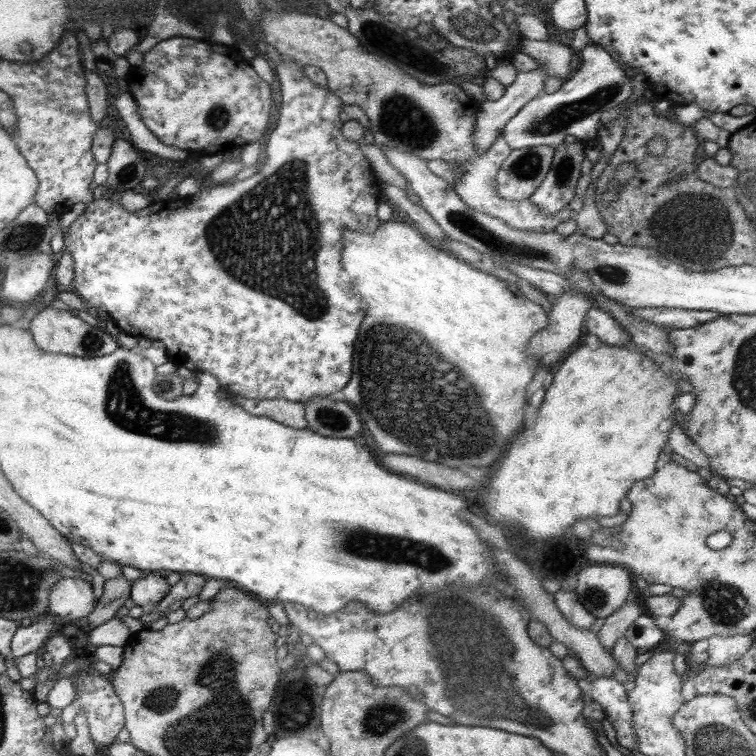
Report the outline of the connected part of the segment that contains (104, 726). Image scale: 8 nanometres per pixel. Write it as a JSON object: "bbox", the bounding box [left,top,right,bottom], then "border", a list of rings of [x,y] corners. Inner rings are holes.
{"bbox":[61,670,125,751],"border":[[[85,670],[74,678],[76,698],[72,704],[62,709],[61,717],[65,723],[72,723],[80,710],[84,710],[87,716],[89,732],[97,751],[106,751],[115,742],[118,733],[125,728],[125,712],[123,704],[115,693],[113,684],[108,675],[103,675],[93,670]]]}

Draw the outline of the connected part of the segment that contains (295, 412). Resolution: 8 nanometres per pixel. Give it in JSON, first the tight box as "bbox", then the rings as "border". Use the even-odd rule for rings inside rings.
{"bbox":[233,398,308,428],"border":[[[252,398],[233,399],[241,403],[241,408],[254,416],[270,416],[272,420],[279,423],[288,424],[292,428],[308,428],[305,419],[304,406],[302,403],[284,400],[284,398],[272,398],[272,400],[252,400]]]}

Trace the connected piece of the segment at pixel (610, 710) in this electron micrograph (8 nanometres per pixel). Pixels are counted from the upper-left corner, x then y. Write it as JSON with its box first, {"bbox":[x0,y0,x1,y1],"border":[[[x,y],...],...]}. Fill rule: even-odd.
{"bbox":[578,676,638,753],"border":[[[598,676],[594,681],[578,679],[578,687],[604,707],[606,718],[616,730],[618,744],[632,753],[638,751],[638,737],[635,735],[631,706],[627,699],[628,685],[612,676]]]}

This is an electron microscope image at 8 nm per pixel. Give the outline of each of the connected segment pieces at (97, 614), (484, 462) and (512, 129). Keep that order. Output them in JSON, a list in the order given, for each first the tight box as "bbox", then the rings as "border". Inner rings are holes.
[{"bbox":[87,576,131,626],"border":[[[126,576],[106,579],[103,594],[97,600],[94,610],[87,616],[92,626],[100,626],[110,620],[130,598],[131,581]]]},{"bbox":[339,218,548,468],"border":[[[392,218],[388,221],[381,220],[377,231],[373,234],[356,232],[345,228],[343,230],[344,244],[342,251],[342,270],[352,278],[352,284],[358,286],[362,298],[366,300],[366,316],[362,322],[362,328],[358,332],[358,340],[354,344],[354,364],[352,364],[352,380],[348,381],[348,386],[342,390],[339,397],[348,400],[351,406],[356,406],[360,420],[368,426],[372,432],[374,440],[378,442],[382,452],[394,454],[408,454],[408,456],[418,456],[430,462],[438,464],[448,464],[452,468],[460,466],[492,466],[508,446],[508,442],[520,432],[522,422],[524,422],[524,394],[526,386],[532,382],[536,367],[541,362],[536,357],[527,355],[527,346],[530,339],[546,329],[548,326],[548,314],[541,306],[530,302],[527,298],[521,298],[510,292],[507,283],[493,276],[490,272],[482,272],[472,265],[457,259],[447,250],[430,241],[417,227],[410,227],[410,222]]]},{"bbox":[500,42,633,149],"border":[[[590,42],[578,52],[579,67],[572,72],[562,86],[551,95],[541,93],[527,102],[503,128],[500,136],[512,149],[534,146],[551,146],[557,149],[565,136],[590,140],[597,136],[600,128],[588,128],[588,116],[596,112],[606,112],[616,105],[629,100],[633,93],[631,74],[622,69],[620,60],[612,57],[600,45]]]}]

